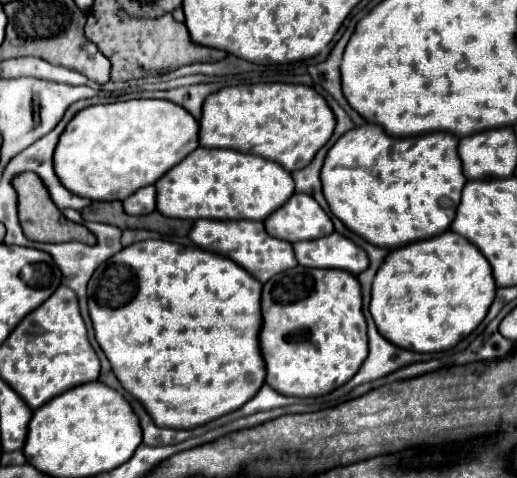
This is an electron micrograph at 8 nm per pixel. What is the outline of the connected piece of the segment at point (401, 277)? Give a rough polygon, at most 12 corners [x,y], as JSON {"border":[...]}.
{"border":[[448,230],[392,250],[370,314],[388,342],[444,352],[486,316],[488,260]]}

